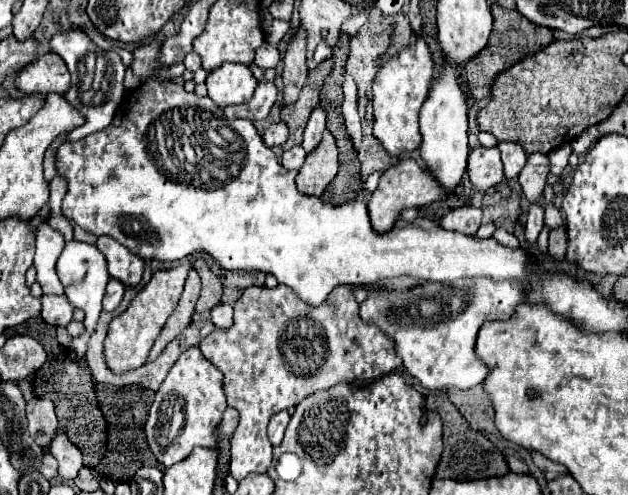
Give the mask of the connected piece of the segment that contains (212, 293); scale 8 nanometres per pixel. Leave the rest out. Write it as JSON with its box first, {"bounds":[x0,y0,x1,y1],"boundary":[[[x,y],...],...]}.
{"bounds":[193,256,223,314],"boundary":[[[195,256],[193,266],[197,268],[197,272],[199,272],[199,276],[201,276],[201,284],[203,284],[201,296],[199,296],[197,306],[195,306],[195,312],[199,314],[199,312],[207,312],[207,310],[211,310],[213,306],[219,304],[221,294],[223,294],[223,282],[221,282],[219,276],[215,276],[215,274],[211,272],[211,268],[209,268],[209,264],[205,262],[203,256]]]}

